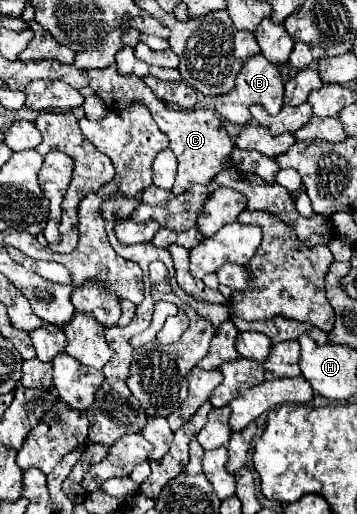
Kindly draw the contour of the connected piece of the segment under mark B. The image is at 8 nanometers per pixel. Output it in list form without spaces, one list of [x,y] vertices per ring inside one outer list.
[[[253,56],[251,60],[247,60],[243,64],[243,70],[239,72],[237,80],[235,80],[235,88],[227,94],[219,94],[215,98],[215,110],[225,118],[231,120],[235,124],[247,124],[251,120],[249,114],[249,106],[251,104],[263,104],[267,112],[279,112],[279,108],[283,106],[283,82],[281,82],[281,70],[279,66],[271,64],[267,58]]]

